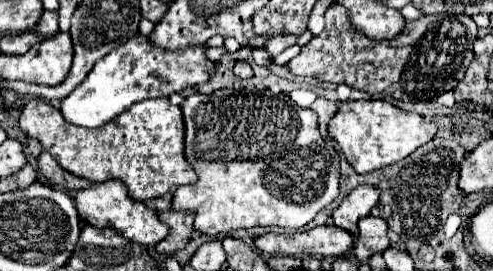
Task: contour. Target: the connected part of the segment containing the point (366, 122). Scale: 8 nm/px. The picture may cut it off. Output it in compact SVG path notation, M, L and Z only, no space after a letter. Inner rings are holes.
M371 99L371 101L345 101L341 103L335 117L329 121L327 127L329 137L339 145L341 153L349 161L349 165L365 175L385 165L393 165L407 155L411 155L417 147L431 141L437 133L437 125L425 121L417 113L407 113L397 109L395 105Z

